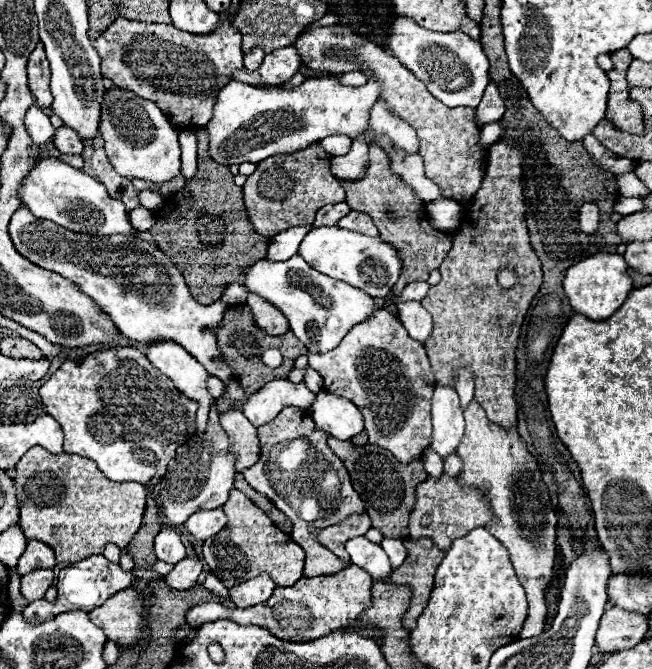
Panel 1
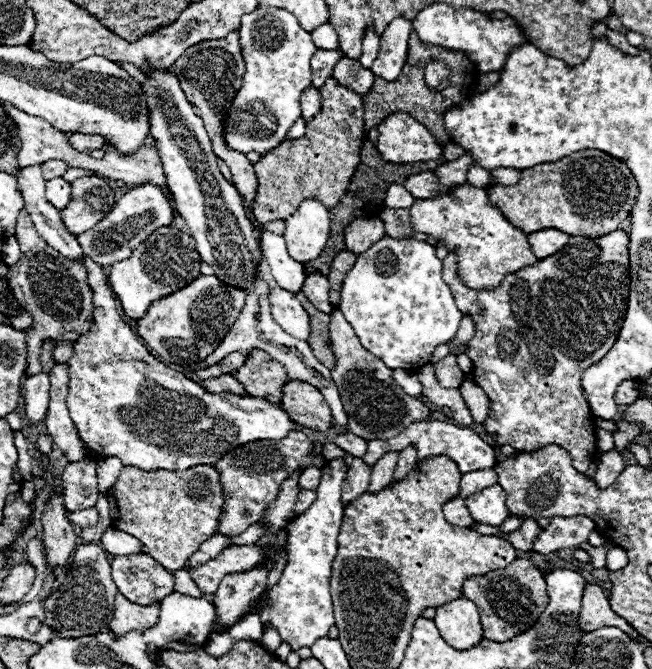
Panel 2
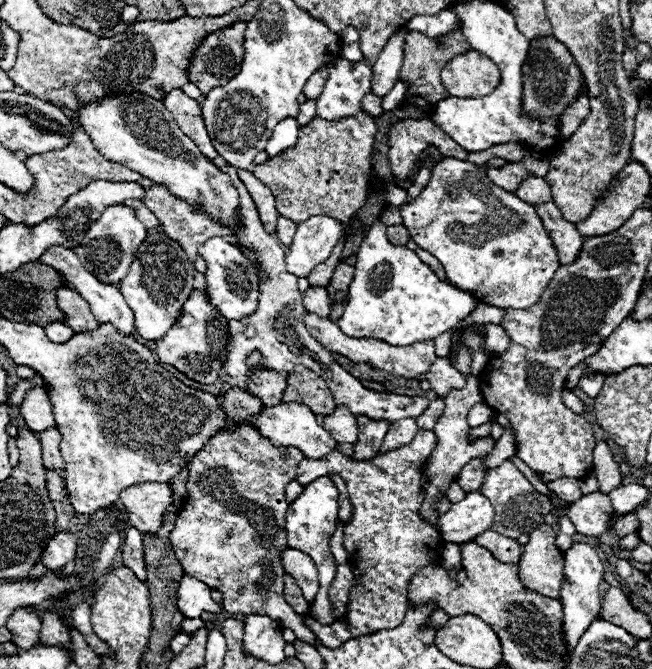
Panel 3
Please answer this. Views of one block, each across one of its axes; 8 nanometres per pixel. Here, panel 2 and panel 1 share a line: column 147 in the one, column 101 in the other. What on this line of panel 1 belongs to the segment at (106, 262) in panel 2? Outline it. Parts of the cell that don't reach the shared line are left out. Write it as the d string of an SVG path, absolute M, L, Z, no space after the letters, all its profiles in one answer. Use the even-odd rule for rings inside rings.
M54 158L40 160L34 166L34 170L22 180L18 196L34 216L52 220L72 232L92 236L114 236L114 234L136 236L136 230L130 224L130 216L124 208L124 202L110 198L104 184L96 182L94 178L76 168L70 168L60 160Z

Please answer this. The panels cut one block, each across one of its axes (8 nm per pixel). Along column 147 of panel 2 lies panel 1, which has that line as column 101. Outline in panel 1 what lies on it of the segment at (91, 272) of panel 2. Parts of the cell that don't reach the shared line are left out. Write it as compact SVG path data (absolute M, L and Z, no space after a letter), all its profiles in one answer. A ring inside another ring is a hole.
M108 346L102 350L96 350L88 356L84 356L82 360L62 360L60 368L50 376L50 380L44 382L44 386L40 388L40 398L46 406L46 412L56 418L64 430L64 452L66 454L78 454L84 458L90 458L98 464L98 468L112 480L112 482L140 482L140 484L148 484L152 480L158 480L164 476L168 462L172 460L172 456L176 456L176 448L182 446L194 432L196 432L196 412L198 412L198 404L194 400L190 400L188 396L184 396L180 390L176 390L176 386L172 384L172 380L168 380L168 376L164 376L160 370L156 370L148 358L134 346Z

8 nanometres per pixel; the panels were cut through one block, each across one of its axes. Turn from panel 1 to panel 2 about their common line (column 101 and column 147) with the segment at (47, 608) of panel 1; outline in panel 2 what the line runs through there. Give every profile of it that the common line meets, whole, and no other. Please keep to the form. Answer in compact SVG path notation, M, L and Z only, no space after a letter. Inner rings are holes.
M146 554L116 556L112 560L112 578L118 592L134 604L152 604L174 592L174 576L164 566L154 564Z

